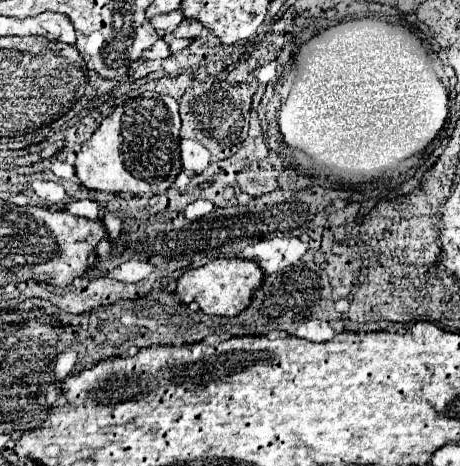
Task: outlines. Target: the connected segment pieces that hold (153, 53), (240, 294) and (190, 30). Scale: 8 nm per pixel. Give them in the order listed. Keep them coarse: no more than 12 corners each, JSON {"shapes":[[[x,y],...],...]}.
{"shapes":[[[158,39],[146,54],[144,61],[165,59],[170,49],[164,40]],[[212,260],[178,278],[176,298],[236,316],[262,270],[252,260]],[[184,18],[184,24],[172,32],[176,38],[198,38],[202,24]]]}

